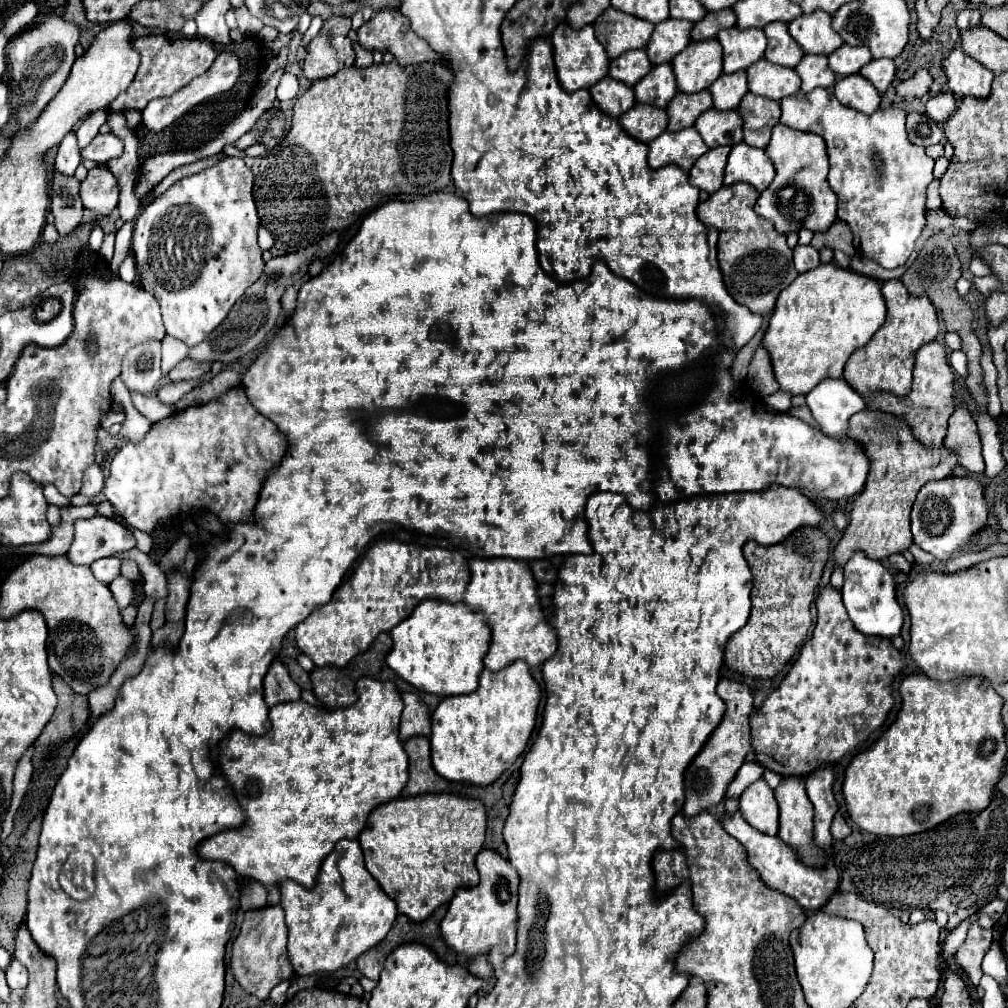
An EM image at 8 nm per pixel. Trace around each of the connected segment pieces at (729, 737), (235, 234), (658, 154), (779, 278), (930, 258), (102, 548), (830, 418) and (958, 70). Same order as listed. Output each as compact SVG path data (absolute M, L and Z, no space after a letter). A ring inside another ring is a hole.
M721 679L716 687L716 692L727 705L725 717L719 723L719 727L713 731L709 741L705 743L703 751L691 761L687 773L685 773L685 805L683 813L689 817L701 813L703 809L715 807L721 803L727 795L729 783L735 779L739 767L745 763L747 753L751 751L751 727L749 727L749 715L753 711L753 697L749 693L749 687L741 681L733 679Z
M225 157L223 161L219 161L217 165L203 169L201 173L195 173L191 177L183 177L177 183L173 183L161 197L153 199L147 207L143 207L141 215L135 221L135 231L133 231L133 239L131 239L131 251L135 255L135 263L137 263L137 271L141 275L141 285L145 291L149 291L151 295L155 295L159 307L161 307L161 315L163 315L163 323L167 329L167 335L173 335L175 339L181 339L185 345L193 347L199 345L215 327L219 327L219 323L223 323L223 319L227 317L229 309L235 305L235 301L261 277L265 261L261 257L261 247L257 243L257 229L259 229L259 215L255 209L255 201L253 201L253 173L251 169L245 165L245 161L241 157Z
M695 127L681 131L665 131L649 143L649 167L659 169L665 165L677 165L683 171L689 171L693 163L705 155L709 147L703 143Z
M749 183L725 185L713 193L705 203L699 203L697 217L703 223L713 223L719 231L717 259L723 273L723 283L729 295L749 307L753 313L769 317L775 309L779 293L799 275L793 265L793 253L783 233L777 233L773 223L755 215L755 201L759 191Z
M941 231L935 233L925 245L923 249L919 251L917 259L913 261L913 265L907 269L907 273L903 275L903 283L907 285L909 293L919 297L919 295L925 295L943 315L943 321L945 321L945 327L947 331L955 331L961 335L961 351L967 355L969 359L969 377L965 379L967 387L971 389L971 395L976 403L979 403L983 409L987 408L987 397L985 387L983 387L983 381L981 381L981 365L979 365L979 357L981 357L981 343L977 339L977 335L973 333L973 311L971 307L963 301L963 297L959 297L957 289L955 289L955 283L957 279L961 277L961 263L957 259L957 253L955 253L955 247L951 243L949 237L945 237Z
M97 515L93 519L75 521L75 539L67 557L75 565L91 565L101 557L133 547L135 537L125 523Z
M823 379L807 393L807 407L825 435L843 439L849 417L865 409L865 401L845 379Z
M953 49L949 57L943 61L943 69L949 79L949 89L957 97L973 95L973 97L987 97L991 91L993 73L969 55L965 55L961 49Z

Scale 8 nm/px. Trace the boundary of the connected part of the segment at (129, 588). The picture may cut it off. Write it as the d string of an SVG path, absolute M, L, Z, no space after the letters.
M119 575L119 577L109 585L109 589L111 589L111 593L113 593L119 609L125 609L125 607L131 605L131 601L133 601L133 581L129 581L129 579L125 579L123 575Z

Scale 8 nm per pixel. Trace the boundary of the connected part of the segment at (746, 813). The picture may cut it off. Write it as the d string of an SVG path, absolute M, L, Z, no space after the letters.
M757 779L739 797L739 809L745 821L767 835L777 835L779 831L779 807L773 793L763 779Z

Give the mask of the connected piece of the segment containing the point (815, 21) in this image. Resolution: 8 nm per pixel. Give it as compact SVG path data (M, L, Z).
M823 11L793 19L789 23L789 33L803 47L805 53L829 55L843 45L841 35L831 27L831 15Z

